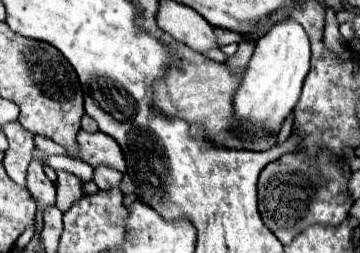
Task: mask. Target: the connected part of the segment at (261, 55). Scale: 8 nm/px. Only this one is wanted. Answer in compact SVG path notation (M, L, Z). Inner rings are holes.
M297 20L277 22L263 38L257 40L255 52L235 92L235 112L241 120L251 124L263 124L269 128L281 128L283 120L293 112L299 102L305 76L309 74L311 46L309 36Z

